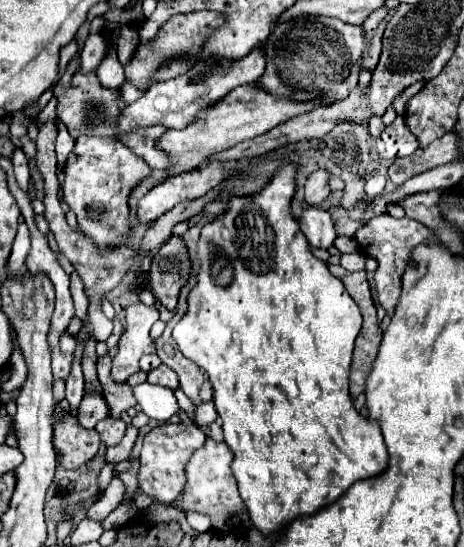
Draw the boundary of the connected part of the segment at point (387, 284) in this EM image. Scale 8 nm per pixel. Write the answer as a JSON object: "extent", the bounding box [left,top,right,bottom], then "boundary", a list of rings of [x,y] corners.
{"extent":[356,215,434,315],"boundary":[[[380,215],[374,217],[366,223],[366,227],[362,227],[356,233],[356,241],[360,245],[360,249],[378,259],[378,269],[376,269],[376,291],[378,291],[378,301],[386,307],[386,311],[392,315],[398,297],[400,297],[400,285],[402,285],[402,273],[406,267],[406,261],[410,257],[410,251],[414,247],[414,237],[434,237],[432,231],[428,231],[422,223],[402,217],[402,219],[394,219],[390,215]]]}

